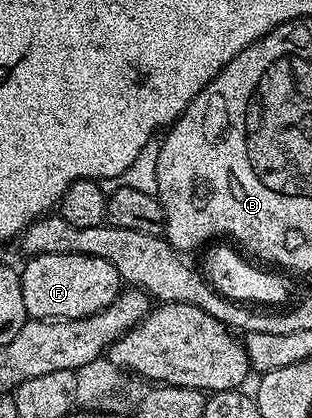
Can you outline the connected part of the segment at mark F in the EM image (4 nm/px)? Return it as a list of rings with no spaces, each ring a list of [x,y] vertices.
[[[34,255],[27,262],[20,271],[22,301],[26,301],[29,316],[34,319],[85,319],[88,315],[107,309],[122,290],[120,274],[114,269],[114,265],[110,265],[110,261],[102,261],[102,257]]]

